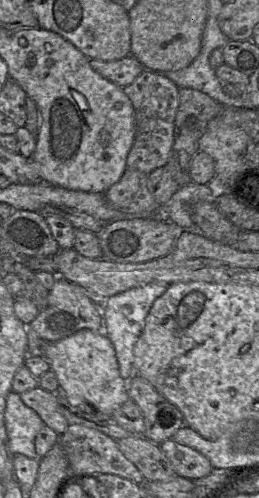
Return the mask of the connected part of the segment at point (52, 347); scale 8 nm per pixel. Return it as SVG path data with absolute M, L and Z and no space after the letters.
M80 330L47 345L43 357L57 377L59 390L77 402L86 402L98 411L112 416L117 408L130 399L128 381L120 375L114 346L103 332Z

